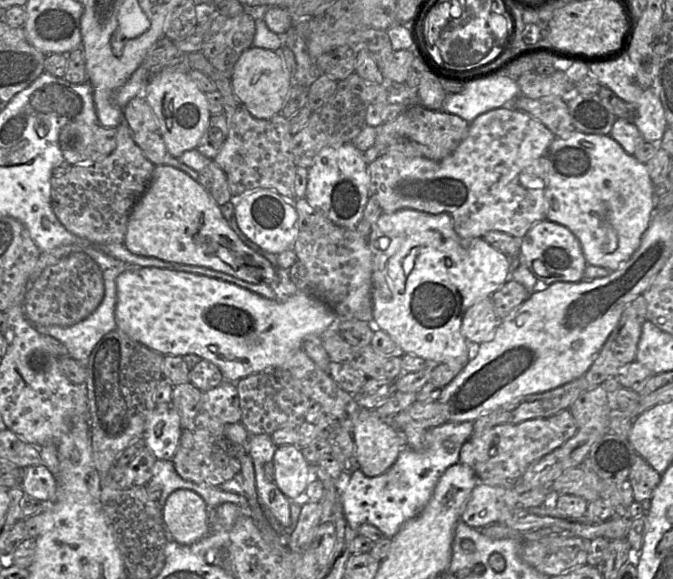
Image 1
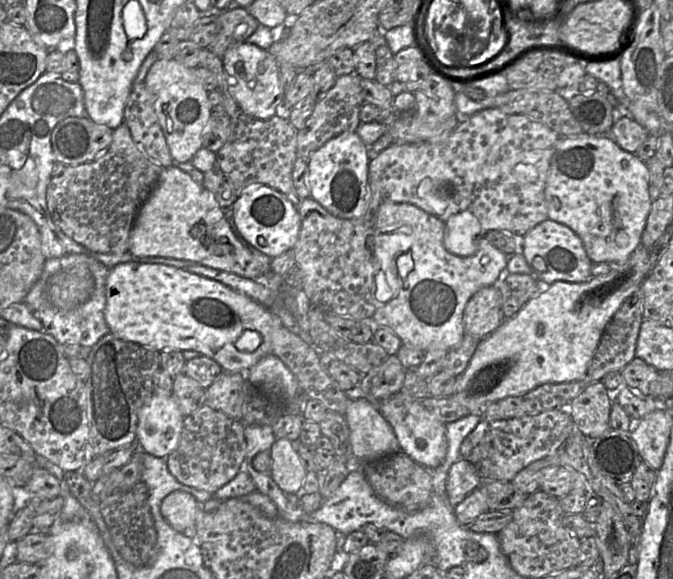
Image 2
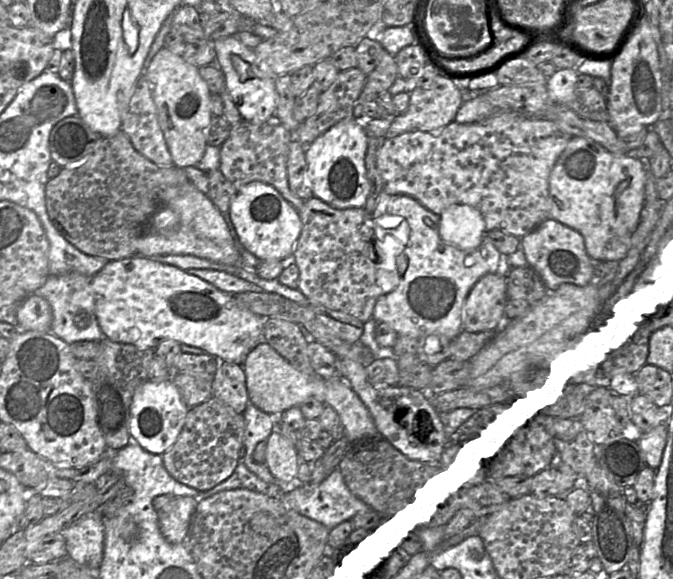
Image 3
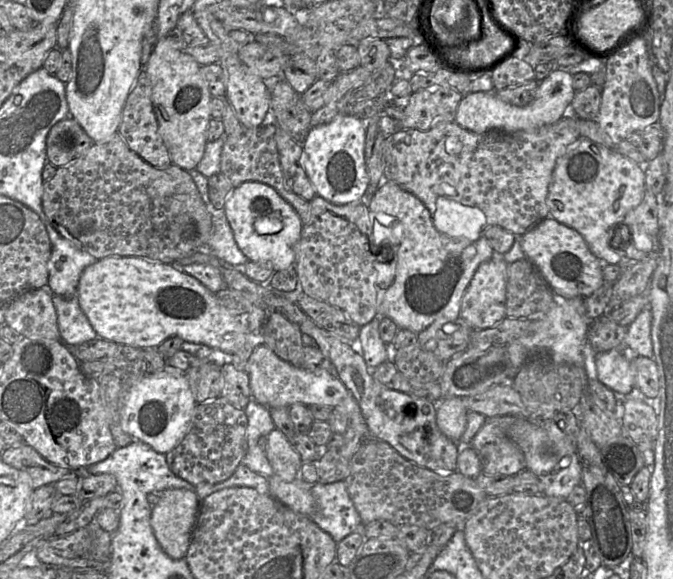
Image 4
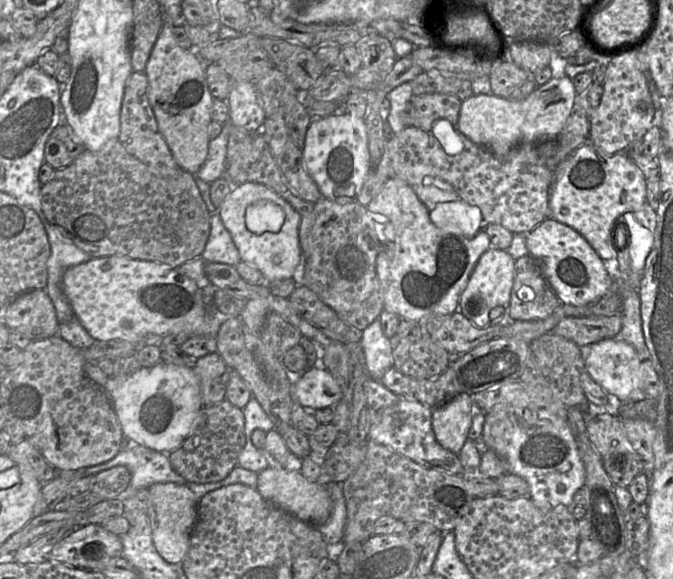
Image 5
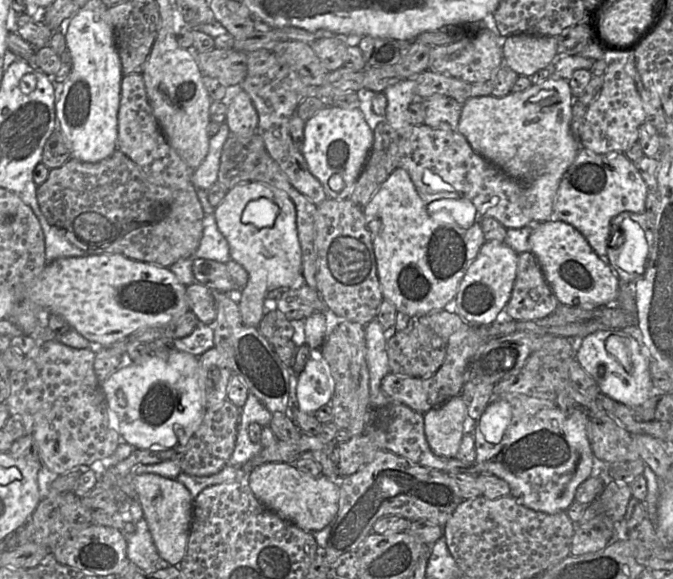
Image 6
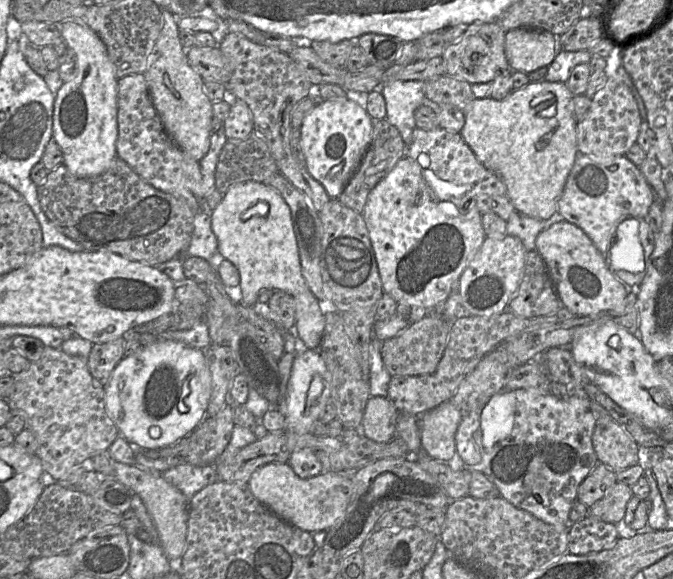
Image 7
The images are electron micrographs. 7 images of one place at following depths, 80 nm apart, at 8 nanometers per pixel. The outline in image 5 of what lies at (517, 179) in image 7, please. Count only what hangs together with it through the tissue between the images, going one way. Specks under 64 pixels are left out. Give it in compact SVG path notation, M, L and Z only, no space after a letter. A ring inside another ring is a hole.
M566 75L551 78L524 100L514 101L493 94L472 95L461 102L458 130L473 143L495 156L505 157L523 143L539 143L554 139L564 128L575 108L577 93L573 79Z

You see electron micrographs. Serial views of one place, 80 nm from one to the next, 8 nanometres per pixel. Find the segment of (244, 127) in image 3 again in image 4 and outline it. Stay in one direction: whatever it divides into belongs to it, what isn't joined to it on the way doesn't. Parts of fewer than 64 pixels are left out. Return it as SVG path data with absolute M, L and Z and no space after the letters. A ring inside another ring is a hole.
M226 97L223 99L225 110L222 121L225 128L225 143L221 154L220 172L234 187L246 181L259 181L270 185L293 206L304 226L310 218L310 202L295 194L285 182L275 140L276 123L273 120L267 120L259 127L246 128L238 120L228 99Z

